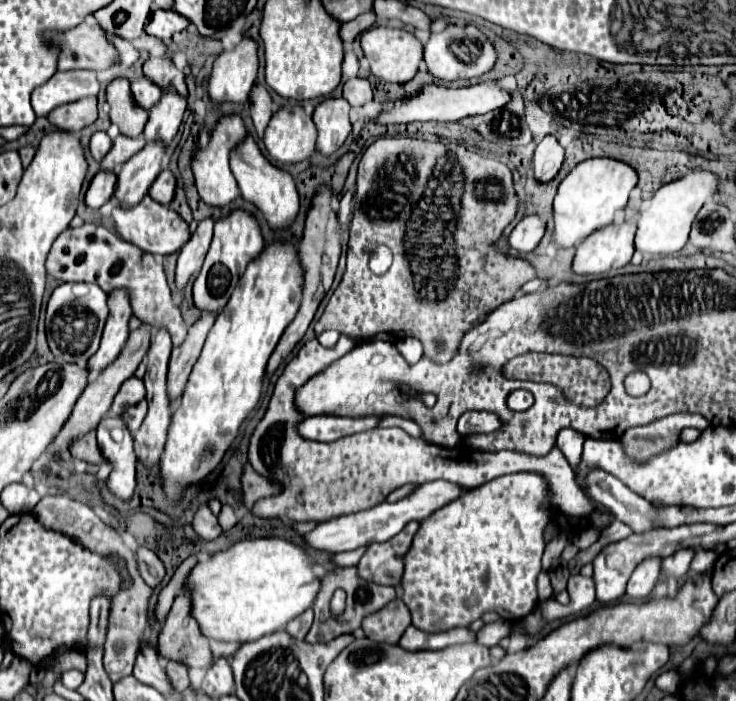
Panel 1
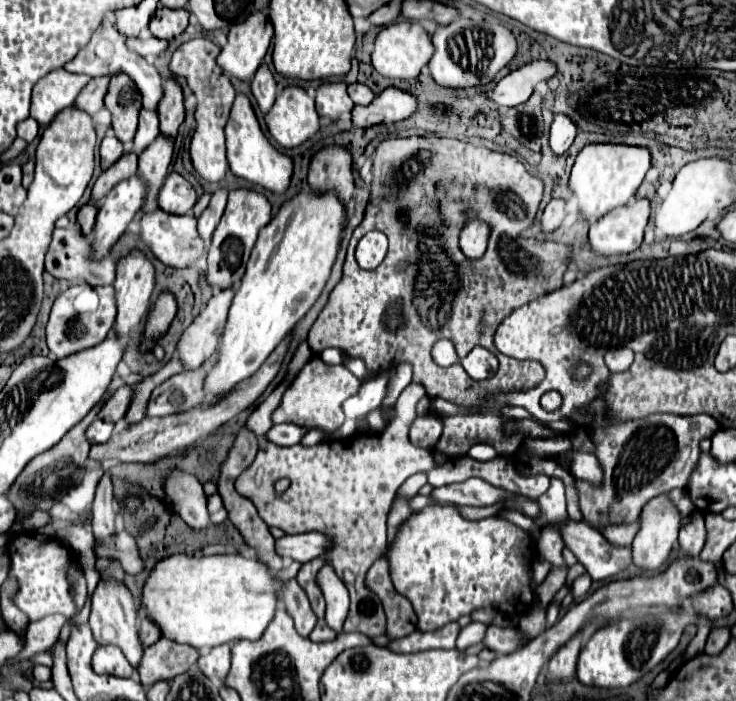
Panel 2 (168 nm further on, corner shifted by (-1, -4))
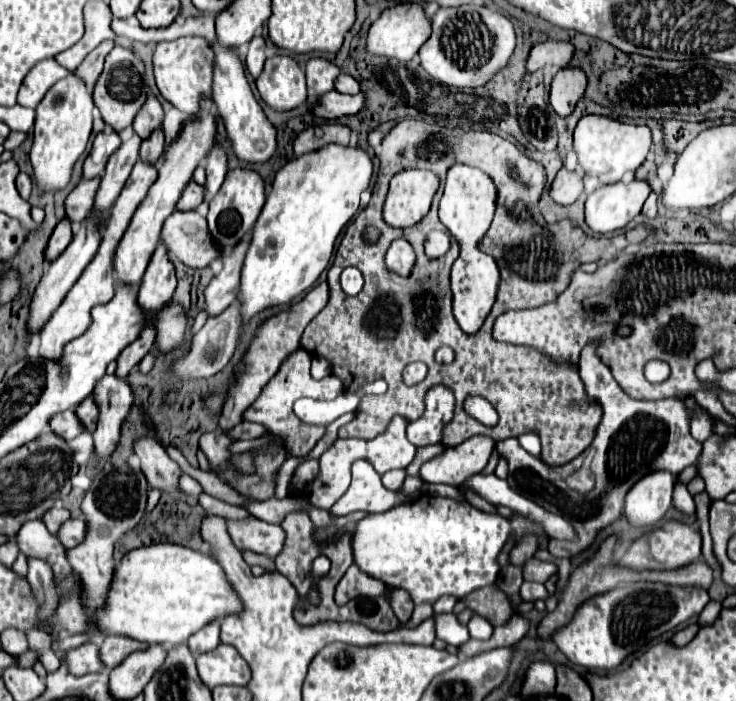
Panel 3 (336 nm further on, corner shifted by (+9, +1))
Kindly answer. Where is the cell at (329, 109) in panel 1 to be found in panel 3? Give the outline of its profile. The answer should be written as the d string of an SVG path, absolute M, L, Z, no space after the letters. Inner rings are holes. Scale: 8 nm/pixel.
M310 58L306 64L308 88L316 90L318 96L334 90L334 80L338 74L340 74L340 68L326 58Z

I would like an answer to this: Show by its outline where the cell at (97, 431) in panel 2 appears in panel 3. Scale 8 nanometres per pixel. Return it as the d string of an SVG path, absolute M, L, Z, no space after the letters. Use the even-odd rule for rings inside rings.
M58 412L58 416L54 416L54 420L50 420L50 430L56 436L62 436L64 440L72 440L74 436L78 436L84 428L78 422L74 412Z

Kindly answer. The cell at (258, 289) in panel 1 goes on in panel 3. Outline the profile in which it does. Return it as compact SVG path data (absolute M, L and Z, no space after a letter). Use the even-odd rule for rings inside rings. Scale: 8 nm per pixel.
M328 144L318 152L306 152L298 158L292 158L276 172L272 192L268 194L266 204L256 220L252 244L242 268L240 296L244 320L262 312L272 304L290 304L302 292L312 288L320 272L330 262L334 242L340 230L358 212L360 194L370 186L370 178L372 178L372 158L368 150L364 150L362 146L344 146L344 144Z

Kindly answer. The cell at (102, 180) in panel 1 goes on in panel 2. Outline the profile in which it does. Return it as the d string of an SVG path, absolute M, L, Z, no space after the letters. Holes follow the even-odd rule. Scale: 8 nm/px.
M88 201L86 205L80 207L78 211L78 223L84 235L90 235L94 229L94 221L96 221L96 213L98 213L98 205L92 205L92 201Z

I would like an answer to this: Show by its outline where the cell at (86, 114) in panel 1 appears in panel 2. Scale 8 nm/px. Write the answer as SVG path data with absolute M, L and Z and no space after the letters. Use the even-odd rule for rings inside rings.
M94 77L80 91L80 97L74 101L74 107L88 113L90 117L94 117L104 105L104 95L106 95L106 89L108 89L108 81L110 81L108 77Z

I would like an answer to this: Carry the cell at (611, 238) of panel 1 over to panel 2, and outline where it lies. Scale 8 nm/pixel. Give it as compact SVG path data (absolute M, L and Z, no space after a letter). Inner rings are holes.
M646 199L630 207L618 207L590 225L590 247L600 257L628 255L636 251L644 237L644 227L650 217Z

